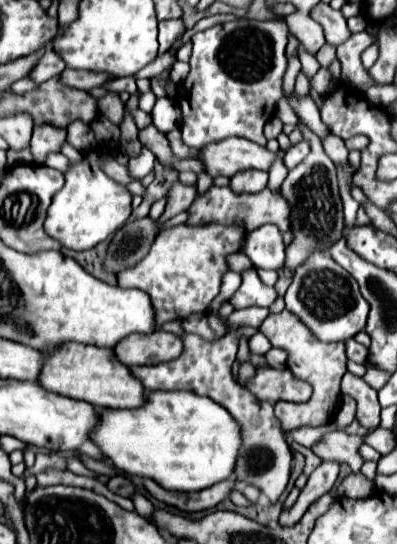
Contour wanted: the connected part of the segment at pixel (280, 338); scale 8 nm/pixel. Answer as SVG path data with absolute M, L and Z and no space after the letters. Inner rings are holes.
M283 310L279 314L271 314L263 320L263 324L259 326L259 330L269 338L273 348L281 348L287 352L287 368L291 370L291 374L299 380L307 380L313 386L313 396L307 404L291 404L291 402L277 402L275 404L275 416L281 422L285 431L286 441L291 444L293 441L288 433L293 428L299 426L325 426L331 420L333 408L339 400L339 382L341 376L347 372L345 362L345 342L321 342L317 340L305 324L299 322L299 318L295 314L291 314L289 310Z

